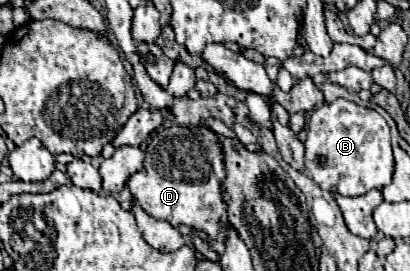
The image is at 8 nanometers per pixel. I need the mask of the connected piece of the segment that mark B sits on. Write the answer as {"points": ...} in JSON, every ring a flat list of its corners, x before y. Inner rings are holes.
{"points":[[341,98,315,108,307,124,305,166,307,174,323,190,339,192,341,196,361,196,371,188,381,190,391,182,394,171,389,126,385,118,373,108]]}

